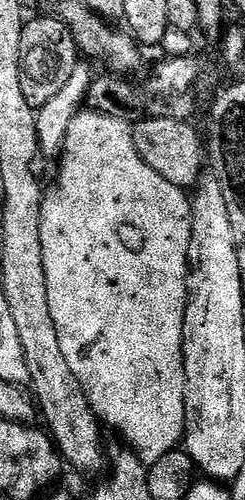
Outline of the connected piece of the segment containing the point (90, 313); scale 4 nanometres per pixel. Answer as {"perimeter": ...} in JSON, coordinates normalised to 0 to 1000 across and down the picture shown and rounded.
{"perimeter":[[[343,218],[347,222],[310,224],[298,230],[286,256],[273,258],[265,288],[249,298],[241,326],[249,336],[233,342],[233,368],[216,376],[180,384],[167,400],[167,488],[176,490],[176,538],[192,546],[192,594],[208,610],[208,634],[224,642],[224,658],[241,666],[241,690],[257,696],[257,714],[273,714],[273,730],[290,730],[290,746],[306,746],[306,754],[339,770],[347,790],[363,798],[363,810],[396,828],[400,840],[433,856],[478,854],[478,862],[514,878],[522,892],[555,902],[580,918],[596,922],[629,922],[669,908],[727,900],[743,892],[755,876],[755,676],[747,674],[747,658],[755,656],[755,620],[771,608],[771,552],[780,548],[780,496],[788,492],[788,418],[780,398],[751,380],[739,380],[698,362],[682,362],[580,314],[571,292],[563,292],[547,260],[527,246],[486,234],[453,234],[429,230],[416,222],[384,222],[376,218]]]}

